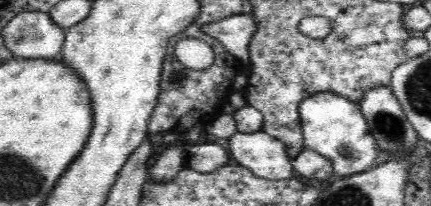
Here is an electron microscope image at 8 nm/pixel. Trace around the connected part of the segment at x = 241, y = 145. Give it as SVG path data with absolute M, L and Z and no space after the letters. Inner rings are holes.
M262 129L253 133L234 133L227 138L231 161L250 169L255 175L273 180L285 180L293 177L293 166L287 155L285 144L265 133Z

